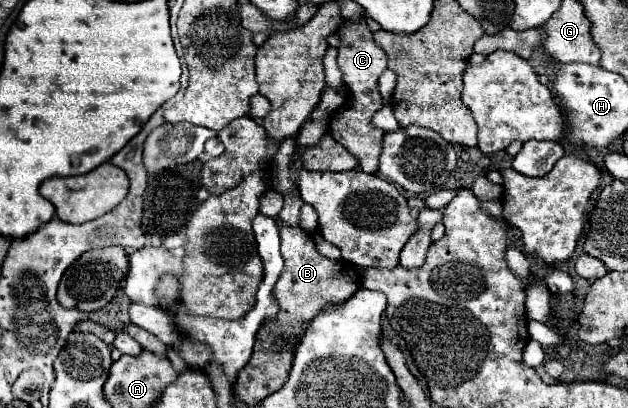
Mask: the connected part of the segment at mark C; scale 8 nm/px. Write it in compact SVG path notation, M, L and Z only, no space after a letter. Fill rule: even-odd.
M344 20L338 26L336 34L340 36L338 66L342 70L342 80L352 96L344 106L340 106L336 112L332 112L328 132L338 144L342 144L350 154L354 154L358 158L358 162L362 164L362 170L366 174L372 174L378 170L378 158L380 158L380 150L382 150L384 132L380 128L372 126L370 120L372 120L374 112L384 106L382 96L378 92L378 78L386 70L386 54L372 40L372 32L370 32L366 20L360 20L360 22Z

